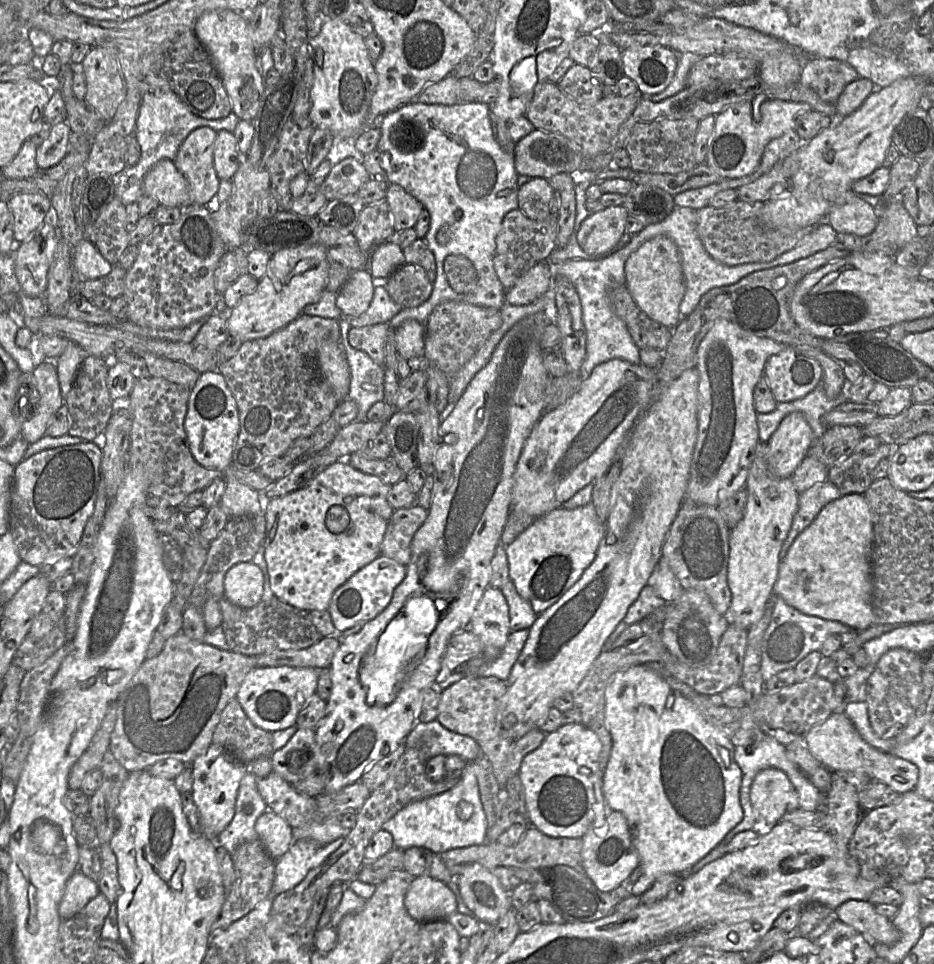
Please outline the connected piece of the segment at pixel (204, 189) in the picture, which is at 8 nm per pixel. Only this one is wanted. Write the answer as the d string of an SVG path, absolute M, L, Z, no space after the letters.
M199 127L186 137L174 160L189 185L193 205L206 206L216 195L220 179L214 168L214 143L217 132Z

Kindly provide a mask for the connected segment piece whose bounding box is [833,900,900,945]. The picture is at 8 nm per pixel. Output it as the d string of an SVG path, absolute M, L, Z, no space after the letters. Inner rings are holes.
M848 900L833 910L835 919L853 927L873 943L891 945L900 938L900 933L893 925L892 920L880 915L875 910L875 905L865 900Z

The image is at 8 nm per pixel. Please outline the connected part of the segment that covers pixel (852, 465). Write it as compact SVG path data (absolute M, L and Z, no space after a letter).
M881 444L869 456L852 453L827 468L828 481L835 484L842 495L864 495L872 483L872 473L879 461L883 458L889 458L898 446Z

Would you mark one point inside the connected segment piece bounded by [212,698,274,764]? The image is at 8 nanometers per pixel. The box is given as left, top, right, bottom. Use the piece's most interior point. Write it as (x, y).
(241, 739)

